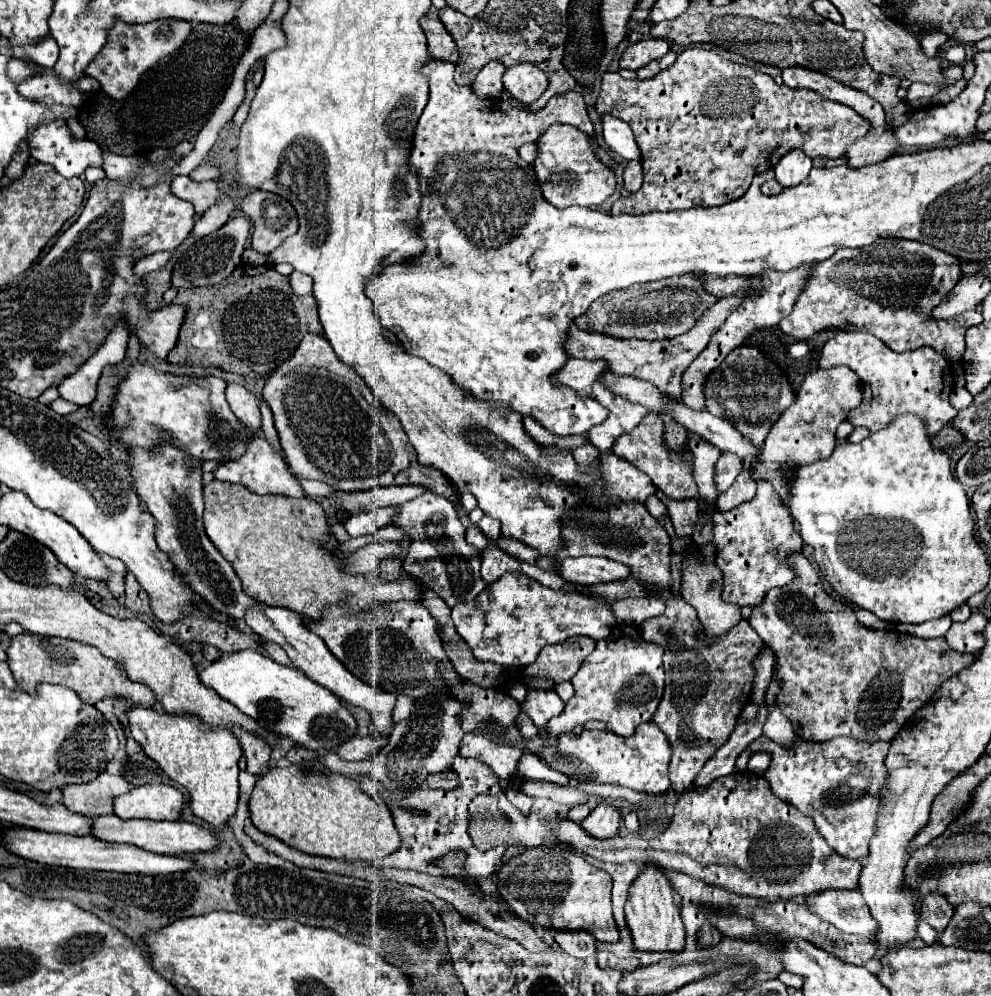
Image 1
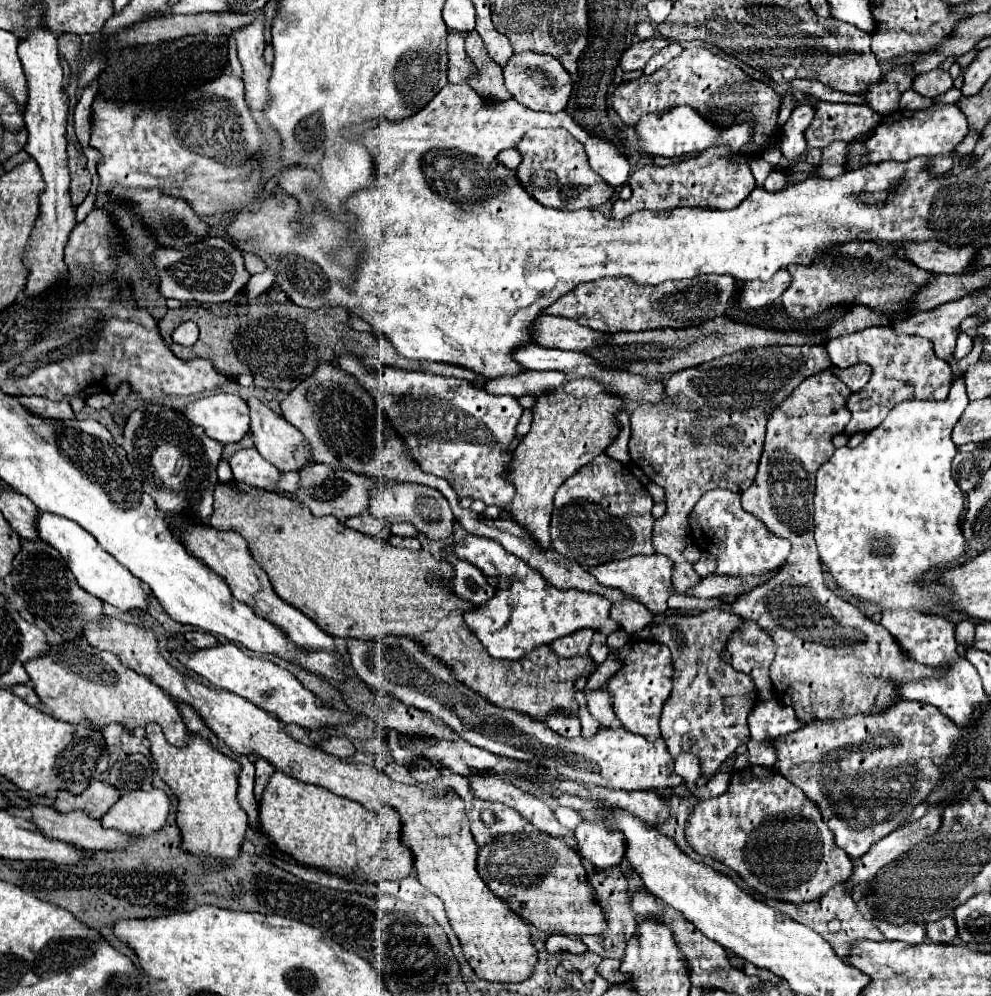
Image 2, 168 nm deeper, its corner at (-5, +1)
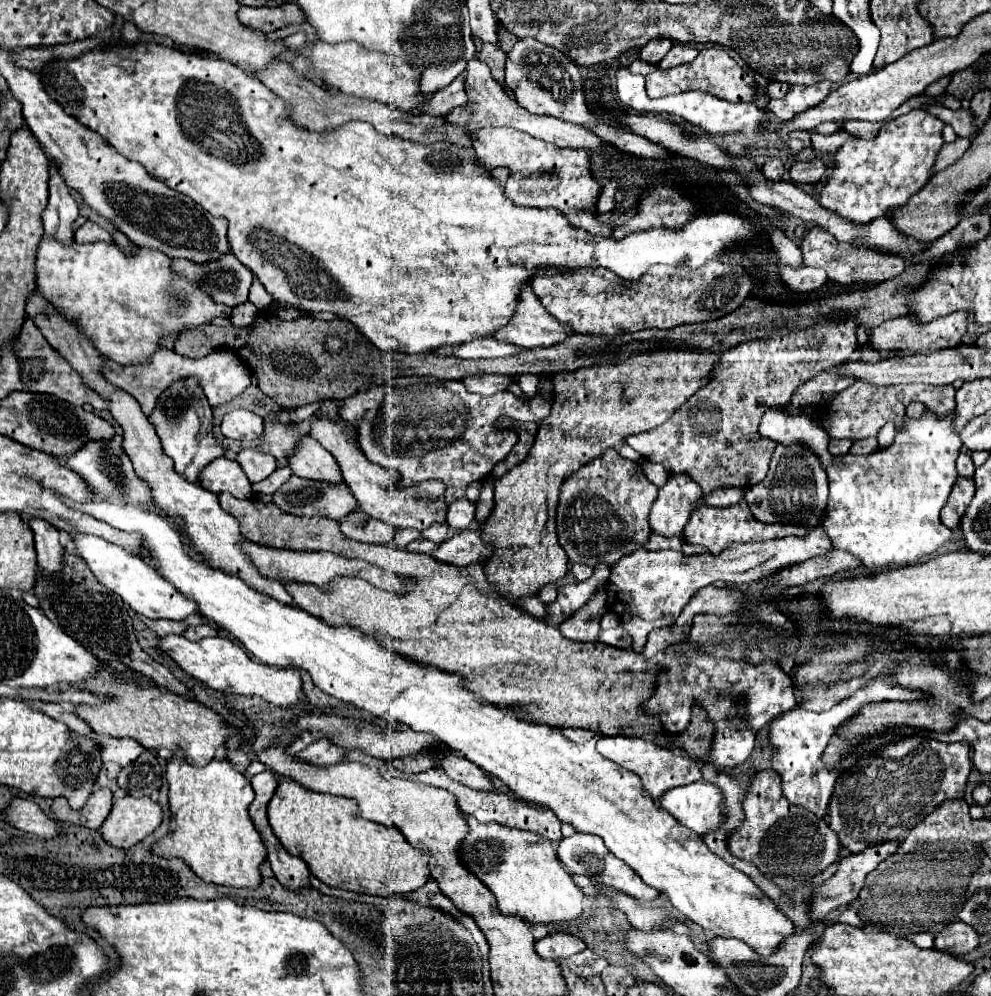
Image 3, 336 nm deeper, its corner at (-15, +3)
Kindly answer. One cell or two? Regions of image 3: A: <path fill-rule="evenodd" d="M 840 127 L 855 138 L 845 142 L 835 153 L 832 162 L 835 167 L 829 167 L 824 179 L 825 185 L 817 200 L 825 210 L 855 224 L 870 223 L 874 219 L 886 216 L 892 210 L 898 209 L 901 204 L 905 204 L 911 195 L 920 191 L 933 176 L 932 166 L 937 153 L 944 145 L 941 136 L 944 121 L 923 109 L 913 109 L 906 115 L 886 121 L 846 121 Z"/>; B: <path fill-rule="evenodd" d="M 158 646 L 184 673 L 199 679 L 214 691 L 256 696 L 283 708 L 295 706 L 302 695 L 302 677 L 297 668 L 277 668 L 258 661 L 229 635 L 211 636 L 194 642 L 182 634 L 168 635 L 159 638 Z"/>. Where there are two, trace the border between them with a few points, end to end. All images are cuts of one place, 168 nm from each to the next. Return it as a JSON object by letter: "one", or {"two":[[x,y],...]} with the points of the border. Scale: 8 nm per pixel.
{"A":{"two":[[886,121],[872,138],[855,138]]},"B":"one"}

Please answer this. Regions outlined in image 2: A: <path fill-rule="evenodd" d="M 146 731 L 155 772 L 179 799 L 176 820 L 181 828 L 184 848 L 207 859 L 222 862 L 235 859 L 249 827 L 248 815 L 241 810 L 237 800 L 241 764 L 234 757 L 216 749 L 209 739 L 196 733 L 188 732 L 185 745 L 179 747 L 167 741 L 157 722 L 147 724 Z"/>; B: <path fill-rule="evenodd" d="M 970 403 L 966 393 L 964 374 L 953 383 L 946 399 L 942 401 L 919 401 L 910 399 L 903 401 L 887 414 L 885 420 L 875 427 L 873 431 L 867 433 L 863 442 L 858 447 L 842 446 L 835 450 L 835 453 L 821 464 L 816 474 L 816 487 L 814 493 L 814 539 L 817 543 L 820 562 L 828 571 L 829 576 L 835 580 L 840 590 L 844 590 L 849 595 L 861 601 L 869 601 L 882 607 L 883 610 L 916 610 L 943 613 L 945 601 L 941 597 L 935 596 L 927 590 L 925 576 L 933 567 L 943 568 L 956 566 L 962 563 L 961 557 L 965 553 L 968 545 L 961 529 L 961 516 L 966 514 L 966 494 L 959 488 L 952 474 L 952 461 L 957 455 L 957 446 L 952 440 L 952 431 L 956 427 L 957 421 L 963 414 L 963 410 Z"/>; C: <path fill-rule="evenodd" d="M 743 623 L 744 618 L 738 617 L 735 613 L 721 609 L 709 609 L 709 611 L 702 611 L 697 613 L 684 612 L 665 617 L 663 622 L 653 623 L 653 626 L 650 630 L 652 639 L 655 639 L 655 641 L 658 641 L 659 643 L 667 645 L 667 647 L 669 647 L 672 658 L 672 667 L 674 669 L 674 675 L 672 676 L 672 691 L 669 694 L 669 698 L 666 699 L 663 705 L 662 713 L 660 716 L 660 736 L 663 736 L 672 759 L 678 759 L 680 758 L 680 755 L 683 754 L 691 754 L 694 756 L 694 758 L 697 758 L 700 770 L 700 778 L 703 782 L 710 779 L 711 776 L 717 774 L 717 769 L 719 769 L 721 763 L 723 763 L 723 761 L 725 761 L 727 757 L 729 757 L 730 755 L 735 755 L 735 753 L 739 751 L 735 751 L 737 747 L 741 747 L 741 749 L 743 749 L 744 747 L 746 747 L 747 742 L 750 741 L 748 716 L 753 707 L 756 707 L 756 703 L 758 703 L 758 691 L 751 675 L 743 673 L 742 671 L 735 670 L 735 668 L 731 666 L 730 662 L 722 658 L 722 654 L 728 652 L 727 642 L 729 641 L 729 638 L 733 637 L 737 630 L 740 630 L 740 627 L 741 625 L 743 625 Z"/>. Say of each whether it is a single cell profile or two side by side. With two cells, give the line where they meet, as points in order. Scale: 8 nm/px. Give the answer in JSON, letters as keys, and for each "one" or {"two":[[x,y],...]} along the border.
{"A":"one","B":"one","C":"one"}

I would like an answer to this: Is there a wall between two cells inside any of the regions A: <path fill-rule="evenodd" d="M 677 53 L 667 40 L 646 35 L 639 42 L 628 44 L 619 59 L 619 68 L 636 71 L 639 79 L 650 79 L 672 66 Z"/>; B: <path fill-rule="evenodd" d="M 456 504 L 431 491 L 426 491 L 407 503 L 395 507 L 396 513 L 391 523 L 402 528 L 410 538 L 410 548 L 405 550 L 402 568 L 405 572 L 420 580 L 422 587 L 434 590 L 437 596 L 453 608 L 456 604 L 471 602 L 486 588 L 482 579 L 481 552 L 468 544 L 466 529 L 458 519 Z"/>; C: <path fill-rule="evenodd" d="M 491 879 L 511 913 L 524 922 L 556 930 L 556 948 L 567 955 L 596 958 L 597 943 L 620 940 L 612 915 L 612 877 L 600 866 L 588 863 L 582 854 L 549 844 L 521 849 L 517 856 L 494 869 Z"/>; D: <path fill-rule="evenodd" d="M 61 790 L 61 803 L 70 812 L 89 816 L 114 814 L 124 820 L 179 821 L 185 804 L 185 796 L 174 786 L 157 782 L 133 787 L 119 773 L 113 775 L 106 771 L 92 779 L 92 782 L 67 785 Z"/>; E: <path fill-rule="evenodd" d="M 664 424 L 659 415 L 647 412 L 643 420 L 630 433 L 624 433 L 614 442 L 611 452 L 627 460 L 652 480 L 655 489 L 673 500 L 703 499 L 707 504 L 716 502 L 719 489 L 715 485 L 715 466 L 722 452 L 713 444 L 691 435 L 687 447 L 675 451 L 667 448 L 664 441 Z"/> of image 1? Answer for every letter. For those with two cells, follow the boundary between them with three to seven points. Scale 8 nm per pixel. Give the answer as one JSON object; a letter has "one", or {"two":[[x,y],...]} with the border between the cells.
{"A":{"two":[[673,47],[654,59],[636,71]]},"B":"one","C":{"two":[[556,931],[587,931],[597,942]]},"D":{"two":[[133,787],[113,800],[113,813]]},"E":{"two":[[687,446],[692,455],[691,470],[692,478],[696,484],[697,498]]}}

